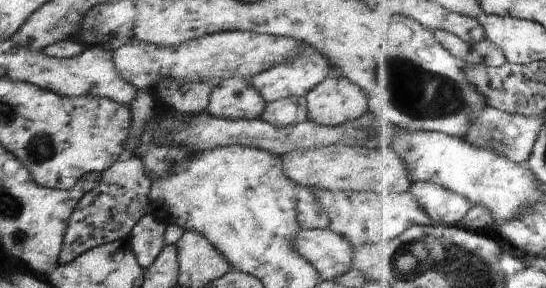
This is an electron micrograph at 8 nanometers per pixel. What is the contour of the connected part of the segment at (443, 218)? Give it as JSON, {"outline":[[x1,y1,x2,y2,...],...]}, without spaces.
{"outline":[[416,182,410,192,416,194,416,197,421,200,425,209,430,212,435,220,435,224,456,226,464,222,468,213,477,210,476,204,472,202,472,199,437,182]]}

